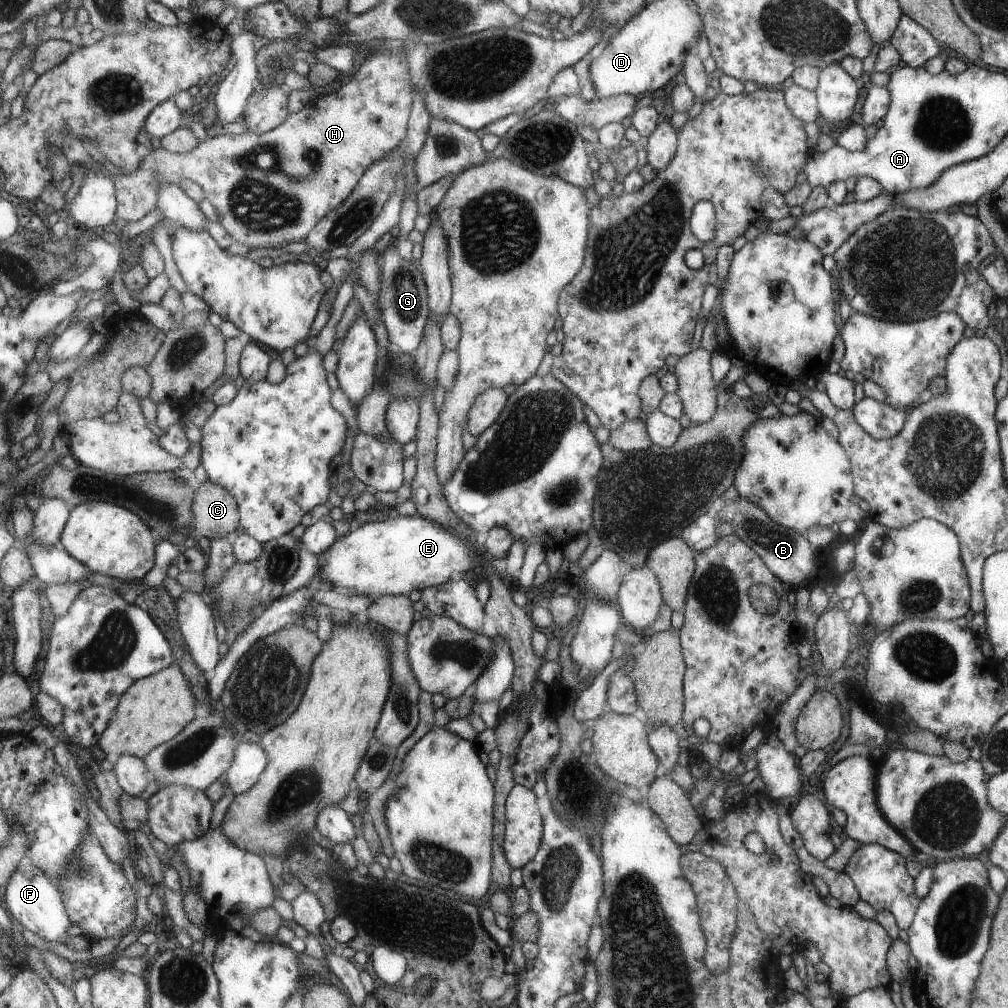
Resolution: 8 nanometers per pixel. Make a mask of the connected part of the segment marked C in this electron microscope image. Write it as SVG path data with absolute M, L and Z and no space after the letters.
M209 477L203 484L196 486L192 509L194 512L194 529L191 536L195 539L205 536L209 540L213 540L238 533L240 525L238 500L228 488L213 482Z

